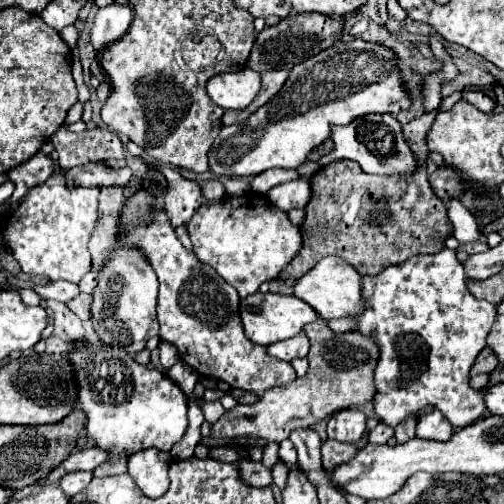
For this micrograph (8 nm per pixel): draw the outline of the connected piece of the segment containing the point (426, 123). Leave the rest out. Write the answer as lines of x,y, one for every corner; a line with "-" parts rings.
438,109
430,111
430,113
424,113
422,117
410,121
408,125
404,125
404,135
406,135
410,147
412,147
412,149
422,157
422,163
424,163
426,157
428,157
426,137
428,137
428,131
430,131
430,127
432,127
436,115
438,115

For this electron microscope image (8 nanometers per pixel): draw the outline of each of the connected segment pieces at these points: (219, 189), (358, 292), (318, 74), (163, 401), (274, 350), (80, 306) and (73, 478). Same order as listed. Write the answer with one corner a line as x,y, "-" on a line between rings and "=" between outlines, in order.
210,179
210,181
206,181
202,185
202,193
204,193
204,197
208,201
210,199
216,199
216,197
222,197
224,195
224,185
220,181
216,181
216,179
=
324,257
294,287
294,295
308,303
325,320
356,317
364,311
362,277
342,257
=
362,39
338,41
290,71
284,87
246,123
222,127
214,139
208,161
216,175
254,177
274,167
300,167
308,155
332,139
332,125
348,125
370,113
402,113
412,109
412,95
396,63
398,55
382,45
=
102,341
94,343
78,343
74,353
70,355
70,361
74,363
76,377
78,377
78,409
82,409
88,417
86,435
96,441
98,447
112,451
110,459
116,459
120,453
136,453
142,449
156,447
160,451
170,451
176,441
182,439
186,427
188,427
188,399
180,391
180,387
166,375
156,369
148,369
144,365
138,365
132,361
132,357
116,349
112,345
104,345
=
301,331
294,335
292,339
272,343
266,349
268,349
268,353
272,357
278,357
278,359
284,359
284,361
292,361
296,357
306,357
308,349
310,349
310,343
308,343
308,337
306,337
304,331
=
80,293
80,295
76,295
72,301
68,301
66,303
66,307
74,313
74,315
78,315
80,319
88,319
88,315
90,315
90,311
88,311
88,307
90,307
90,295
86,295
86,293
=
72,471
72,473
68,473
68,475
64,475
62,479
60,479
60,487
62,487
62,491
64,491
64,495
68,495
68,497
74,497
76,493
80,493
80,491
84,491
86,487
88,487
88,483
92,481
92,473
86,473
86,471

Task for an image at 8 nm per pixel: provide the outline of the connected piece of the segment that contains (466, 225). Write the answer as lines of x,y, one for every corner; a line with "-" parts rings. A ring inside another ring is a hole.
450,199
448,219
450,219
450,225
452,225
452,237
456,237
460,243
480,241
480,237
482,237
480,225
476,223
472,213
458,199

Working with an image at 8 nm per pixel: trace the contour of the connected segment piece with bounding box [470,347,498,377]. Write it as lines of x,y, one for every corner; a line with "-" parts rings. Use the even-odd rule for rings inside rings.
484,347
484,349
480,351
480,355
478,355
478,359
476,359
476,363
474,363
474,367
472,367
472,371
470,371
470,377
480,375
480,373
490,373
490,371
494,371
494,367
496,367
496,365
498,365
496,355
494,355
488,347

